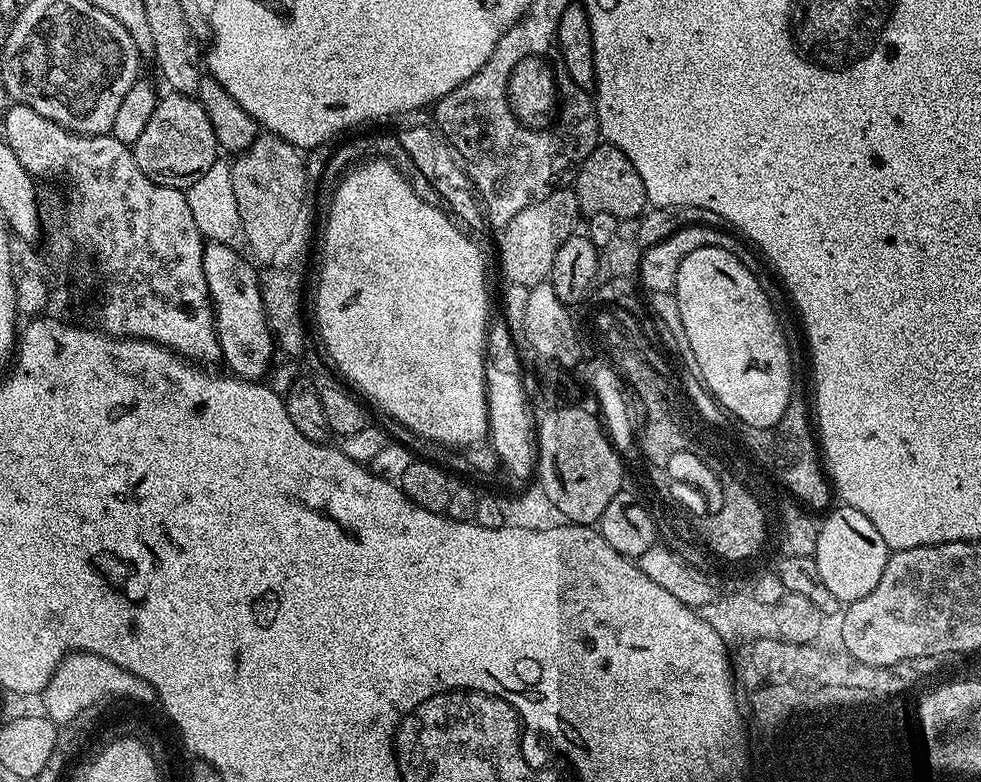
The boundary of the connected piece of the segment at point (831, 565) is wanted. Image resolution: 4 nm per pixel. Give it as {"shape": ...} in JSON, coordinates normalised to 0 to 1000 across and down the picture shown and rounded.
{"shape":[[[863,647],[855,648],[849,648],[843,656],[845,660],[836,670],[831,714],[834,730],[838,734],[838,744],[842,744],[850,765],[867,770],[887,760],[887,754],[895,749],[895,739],[899,739],[899,729],[903,729],[907,703],[883,657],[875,657],[875,652]]]}

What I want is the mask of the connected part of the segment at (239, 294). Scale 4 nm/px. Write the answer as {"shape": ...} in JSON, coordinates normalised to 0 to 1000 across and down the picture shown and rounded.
{"shape":[[[209,311],[210,366],[218,390],[220,430],[224,434],[227,464],[232,464],[231,474],[246,486],[264,487],[274,480],[279,465],[279,426],[275,418],[273,398],[269,395],[262,344],[257,344],[258,334],[252,326],[249,329],[245,325],[232,313]]]}

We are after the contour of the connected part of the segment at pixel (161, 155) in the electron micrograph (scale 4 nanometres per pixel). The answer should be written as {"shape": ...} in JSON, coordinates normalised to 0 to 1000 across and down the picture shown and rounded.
{"shape":[[[176,116],[170,121],[160,127],[157,146],[153,146],[153,156],[149,156],[149,166],[145,166],[145,173],[139,184],[134,185],[134,192],[145,223],[149,223],[153,233],[191,243],[222,206],[222,185],[214,148],[200,123],[188,123]]]}

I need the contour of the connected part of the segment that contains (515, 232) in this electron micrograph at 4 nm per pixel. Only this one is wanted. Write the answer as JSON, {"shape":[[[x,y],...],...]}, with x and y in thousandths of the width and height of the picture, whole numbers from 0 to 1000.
{"shape":[[[572,238],[557,253],[536,263],[514,292],[509,293],[510,302],[510,348],[518,363],[536,366],[538,370],[546,363],[556,362],[562,354],[565,330],[577,309],[588,295],[587,285],[593,281],[591,260],[582,239]]]}

